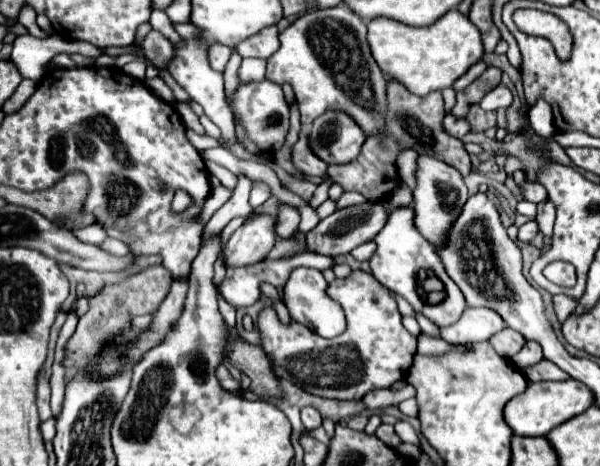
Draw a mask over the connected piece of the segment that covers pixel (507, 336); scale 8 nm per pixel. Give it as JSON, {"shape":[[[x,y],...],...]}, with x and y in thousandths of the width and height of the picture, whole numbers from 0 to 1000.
{"shape":[[[852,704],[835,708],[835,717],[825,717],[815,734],[818,734],[822,747],[828,751],[828,760],[835,760],[838,768],[858,764],[858,760],[875,742],[872,717],[862,717],[862,712],[852,708]]]}

